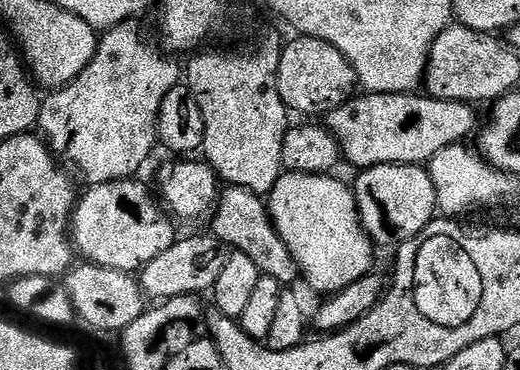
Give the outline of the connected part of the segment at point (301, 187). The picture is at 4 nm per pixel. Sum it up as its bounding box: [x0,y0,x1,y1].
[268,172,376,296]

